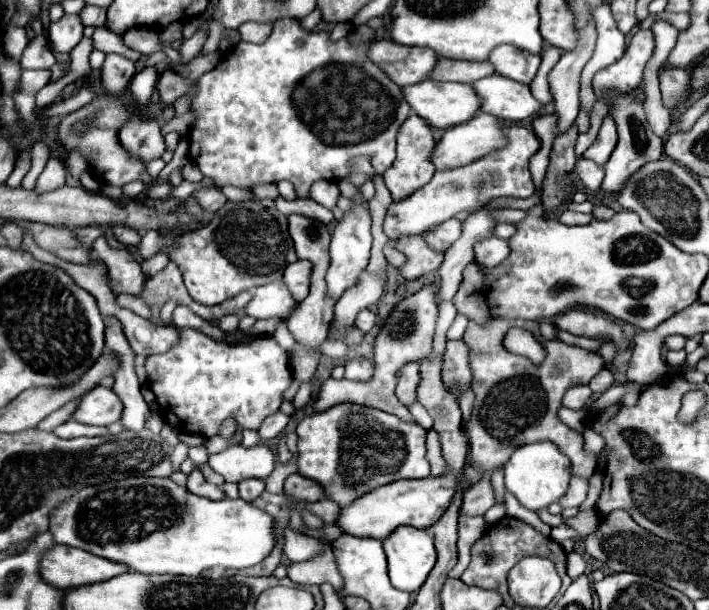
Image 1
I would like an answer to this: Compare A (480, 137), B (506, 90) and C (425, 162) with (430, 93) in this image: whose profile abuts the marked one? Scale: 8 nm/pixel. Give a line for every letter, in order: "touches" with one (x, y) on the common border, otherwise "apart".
A: touches (462, 123)
B: touches (479, 96)
C: touches (423, 119)

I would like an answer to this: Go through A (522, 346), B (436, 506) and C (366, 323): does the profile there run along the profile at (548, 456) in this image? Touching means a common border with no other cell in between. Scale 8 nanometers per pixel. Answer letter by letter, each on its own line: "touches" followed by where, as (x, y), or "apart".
A: apart
B: apart
C: apart

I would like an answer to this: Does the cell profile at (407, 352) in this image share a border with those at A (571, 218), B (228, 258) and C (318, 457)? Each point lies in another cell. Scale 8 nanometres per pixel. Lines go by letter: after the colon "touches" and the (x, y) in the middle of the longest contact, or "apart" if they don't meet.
A: apart
B: apart
C: touches (367, 406)

